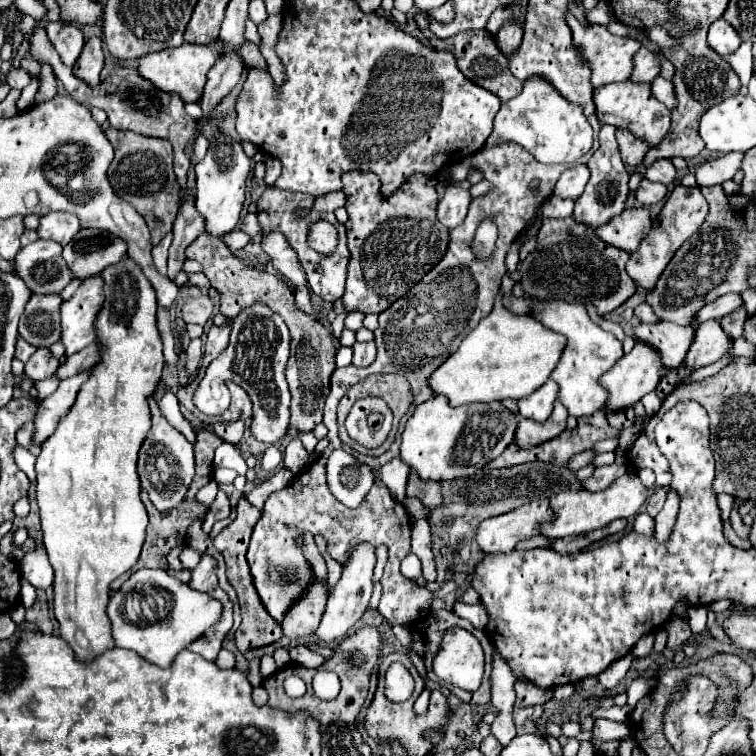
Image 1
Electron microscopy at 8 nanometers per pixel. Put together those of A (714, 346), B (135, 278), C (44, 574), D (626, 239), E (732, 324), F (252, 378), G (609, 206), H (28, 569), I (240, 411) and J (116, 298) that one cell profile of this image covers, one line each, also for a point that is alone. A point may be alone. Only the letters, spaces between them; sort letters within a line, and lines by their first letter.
A
B J
C H
D
E
F
G
I

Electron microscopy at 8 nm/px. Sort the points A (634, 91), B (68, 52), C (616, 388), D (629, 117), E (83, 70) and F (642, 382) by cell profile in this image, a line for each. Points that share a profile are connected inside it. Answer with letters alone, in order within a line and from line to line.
A D
B
C F
E

